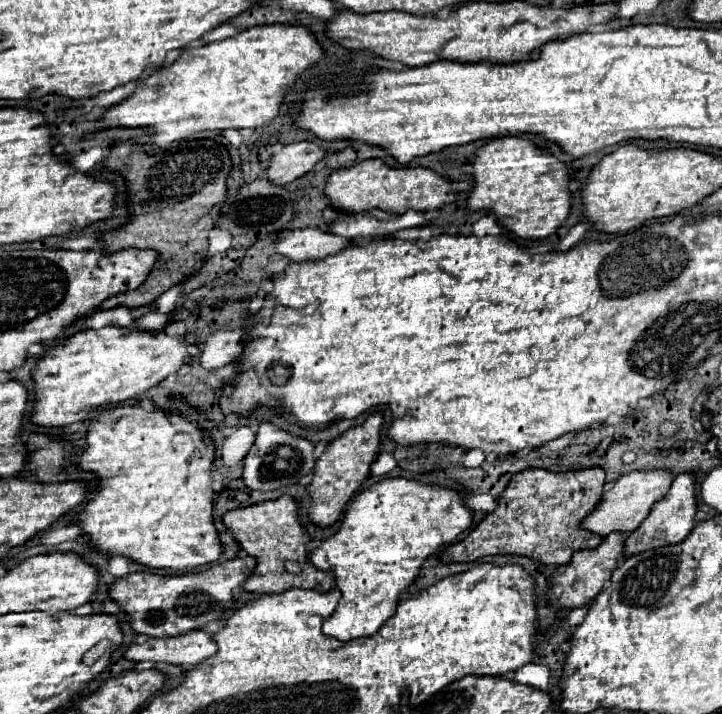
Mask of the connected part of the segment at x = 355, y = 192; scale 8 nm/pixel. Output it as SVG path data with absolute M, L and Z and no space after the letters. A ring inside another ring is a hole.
M363 160L349 168L339 168L329 174L323 194L339 212L365 212L379 208L389 214L403 214L407 210L427 212L455 200L451 182L427 168L389 168L381 160Z

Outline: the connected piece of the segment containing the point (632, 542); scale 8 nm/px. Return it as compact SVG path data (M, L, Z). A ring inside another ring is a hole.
M679 474L675 476L675 482L671 484L669 492L651 506L649 516L641 522L641 526L627 536L625 542L625 558L669 546L669 544L679 544L687 538L687 534L695 526L695 514L697 514L697 502L695 502L695 474Z

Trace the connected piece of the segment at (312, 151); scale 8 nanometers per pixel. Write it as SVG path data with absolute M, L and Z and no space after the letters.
M313 142L287 144L281 152L271 156L269 168L265 172L273 184L285 186L295 178L301 178L305 172L309 172L323 156L325 152L317 148Z

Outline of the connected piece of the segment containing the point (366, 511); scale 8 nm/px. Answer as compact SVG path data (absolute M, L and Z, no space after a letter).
M383 478L381 482L357 494L345 510L341 528L309 552L313 566L323 572L331 570L335 586L341 590L341 600L337 608L333 610L329 620L323 622L323 634L341 642L361 636L373 636L379 626L395 614L399 594L413 584L423 562L441 546L455 542L457 536L471 526L471 522L471 510L465 506L465 498L461 494L407 478Z

